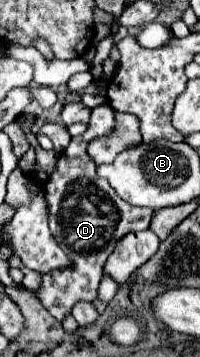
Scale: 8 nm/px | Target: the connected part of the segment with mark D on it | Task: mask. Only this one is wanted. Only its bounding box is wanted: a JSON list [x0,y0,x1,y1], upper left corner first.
[37,102,153,320]

